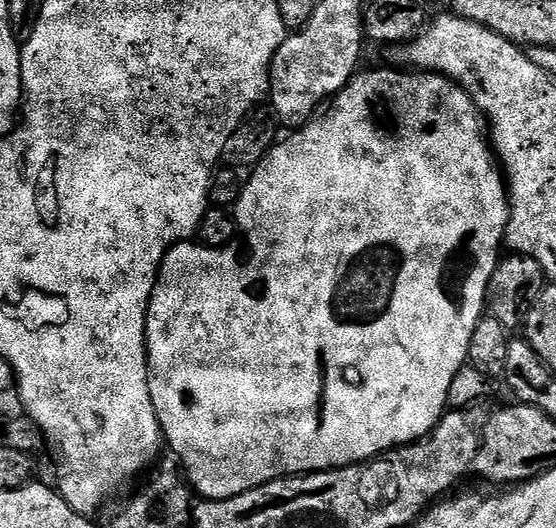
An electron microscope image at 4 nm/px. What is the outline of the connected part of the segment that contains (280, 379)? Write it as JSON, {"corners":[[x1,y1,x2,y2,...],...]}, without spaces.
{"corners":[[394,69,398,71,366,71,354,76,348,86,325,108,322,114,295,130,291,139,275,142,258,165,253,168,248,185,236,204,238,236,234,242,224,247,208,247,194,241,178,243,167,251,162,268,158,270,158,280,152,289,152,297,146,314,146,356,148,357,148,389,152,393,152,405,156,409,156,417,162,426,162,434,168,447,182,458,181,470,184,472,191,488,202,494,203,500,227,499,236,497,245,491,256,489,274,479,291,475,305,475,312,471,333,471,340,467,350,467,353,463,365,463,368,459,376,459,408,443,415,443,431,434,434,426,442,420,448,410,448,389,452,389,452,377,461,367,467,366,470,354,468,345,472,341,472,329,481,321,487,310,486,290,490,288,490,278,498,267,500,252,506,238,506,226,510,220,510,196,504,178,504,172,496,162,496,156,488,142,484,130,484,116,475,105,470,94,461,85,441,73,420,71,417,69]]}

